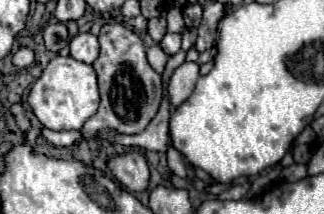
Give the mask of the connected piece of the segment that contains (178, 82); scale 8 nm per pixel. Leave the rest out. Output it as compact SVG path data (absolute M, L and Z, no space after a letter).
M184 62L180 68L176 68L168 84L168 96L170 96L172 108L182 104L182 100L190 96L190 92L196 86L198 76L200 76L200 66L196 62Z

